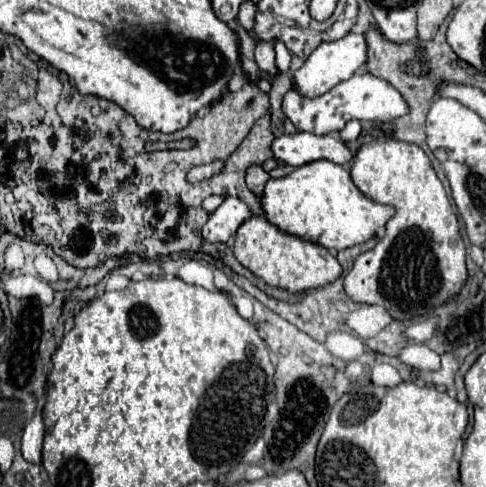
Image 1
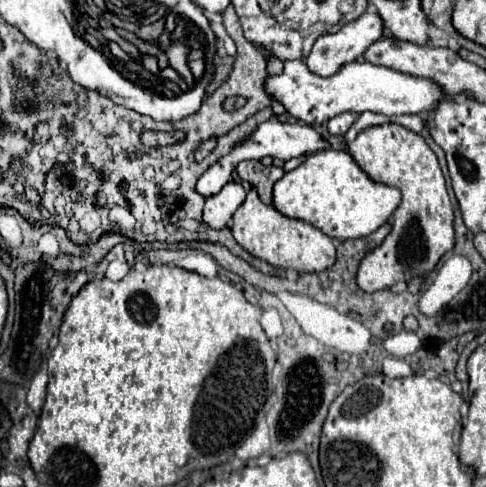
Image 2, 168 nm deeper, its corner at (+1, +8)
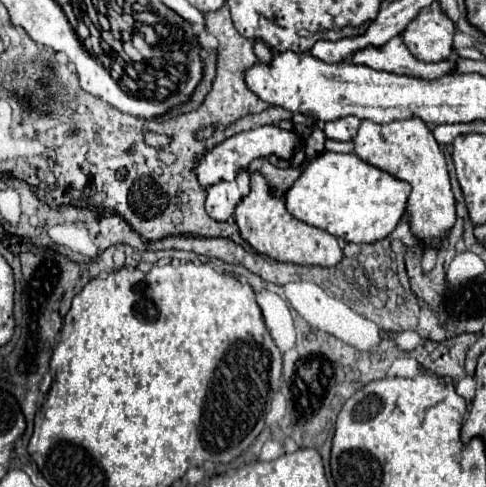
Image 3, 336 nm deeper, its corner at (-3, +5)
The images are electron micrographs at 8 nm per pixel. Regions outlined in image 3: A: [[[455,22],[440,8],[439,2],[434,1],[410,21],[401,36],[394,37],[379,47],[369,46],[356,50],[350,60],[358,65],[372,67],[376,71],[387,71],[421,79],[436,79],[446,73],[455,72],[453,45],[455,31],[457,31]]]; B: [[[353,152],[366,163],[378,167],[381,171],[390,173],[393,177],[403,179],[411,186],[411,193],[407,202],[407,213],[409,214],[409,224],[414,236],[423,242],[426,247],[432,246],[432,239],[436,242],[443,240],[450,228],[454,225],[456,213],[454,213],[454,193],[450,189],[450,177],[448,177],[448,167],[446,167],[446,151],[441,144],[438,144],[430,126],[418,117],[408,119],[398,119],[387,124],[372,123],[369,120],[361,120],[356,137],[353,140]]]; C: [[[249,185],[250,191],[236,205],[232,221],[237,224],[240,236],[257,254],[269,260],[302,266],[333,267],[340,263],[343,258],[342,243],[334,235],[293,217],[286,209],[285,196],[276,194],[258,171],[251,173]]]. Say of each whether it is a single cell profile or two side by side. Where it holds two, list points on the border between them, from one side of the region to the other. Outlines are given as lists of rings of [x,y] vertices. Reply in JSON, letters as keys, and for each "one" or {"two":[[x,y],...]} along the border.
{"A":{"two":[[401,36],[400,38],[408,50],[420,60],[438,62],[450,57],[453,58]]},"B":"one","C":"one"}

